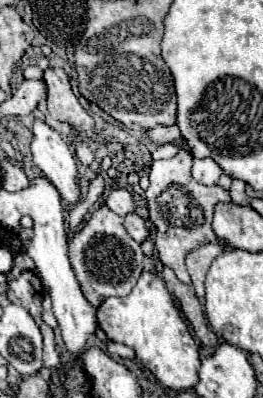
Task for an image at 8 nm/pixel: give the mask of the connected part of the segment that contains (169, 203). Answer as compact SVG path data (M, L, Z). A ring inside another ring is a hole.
M180 151L174 159L152 161L152 165L150 165L150 187L144 193L144 197L148 201L148 217L156 227L154 247L158 251L158 257L184 283L190 283L190 275L188 275L186 265L184 265L184 259L190 251L194 251L206 243L224 243L226 249L234 249L224 239L218 239L212 231L214 207L218 203L230 201L228 191L224 191L218 185L206 187L206 185L194 181L190 169L192 169L192 155L186 151Z

